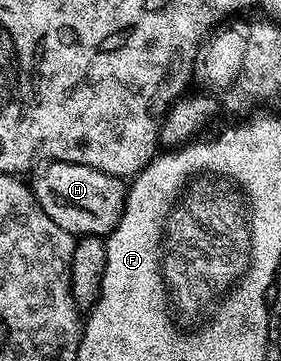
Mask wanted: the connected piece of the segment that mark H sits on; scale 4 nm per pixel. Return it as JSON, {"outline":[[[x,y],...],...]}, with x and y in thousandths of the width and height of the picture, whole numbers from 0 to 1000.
{"outline":[[[189,446],[128,501],[117,532],[139,568],[231,640],[299,657],[377,659],[445,601],[445,548],[456,515],[441,493],[406,490],[274,452]]]}

